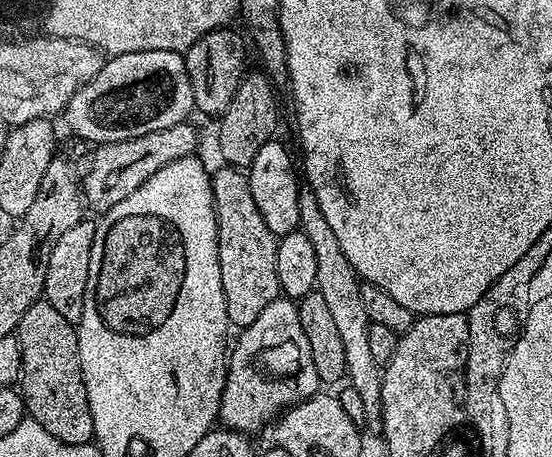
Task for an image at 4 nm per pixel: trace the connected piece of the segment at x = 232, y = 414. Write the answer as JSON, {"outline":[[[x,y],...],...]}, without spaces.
{"outline":[[[280,295],[253,323],[242,330],[239,338],[234,338],[229,360],[225,365],[227,378],[219,404],[218,420],[228,429],[244,435],[255,435],[258,429],[272,424],[284,409],[290,409],[298,401],[304,401],[320,392],[321,382],[317,375],[317,367],[313,367],[313,355],[309,355],[309,339],[305,339],[305,331],[301,331],[301,315],[298,304],[292,298]]]}

